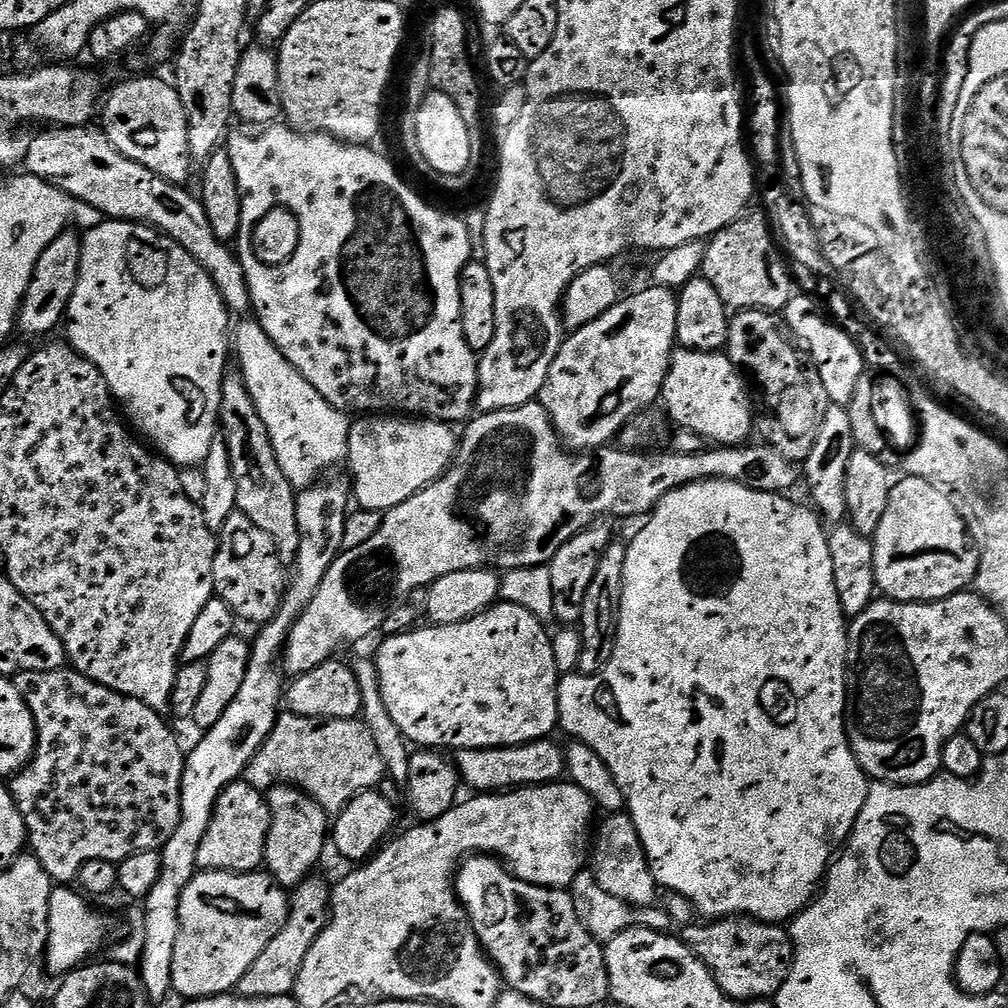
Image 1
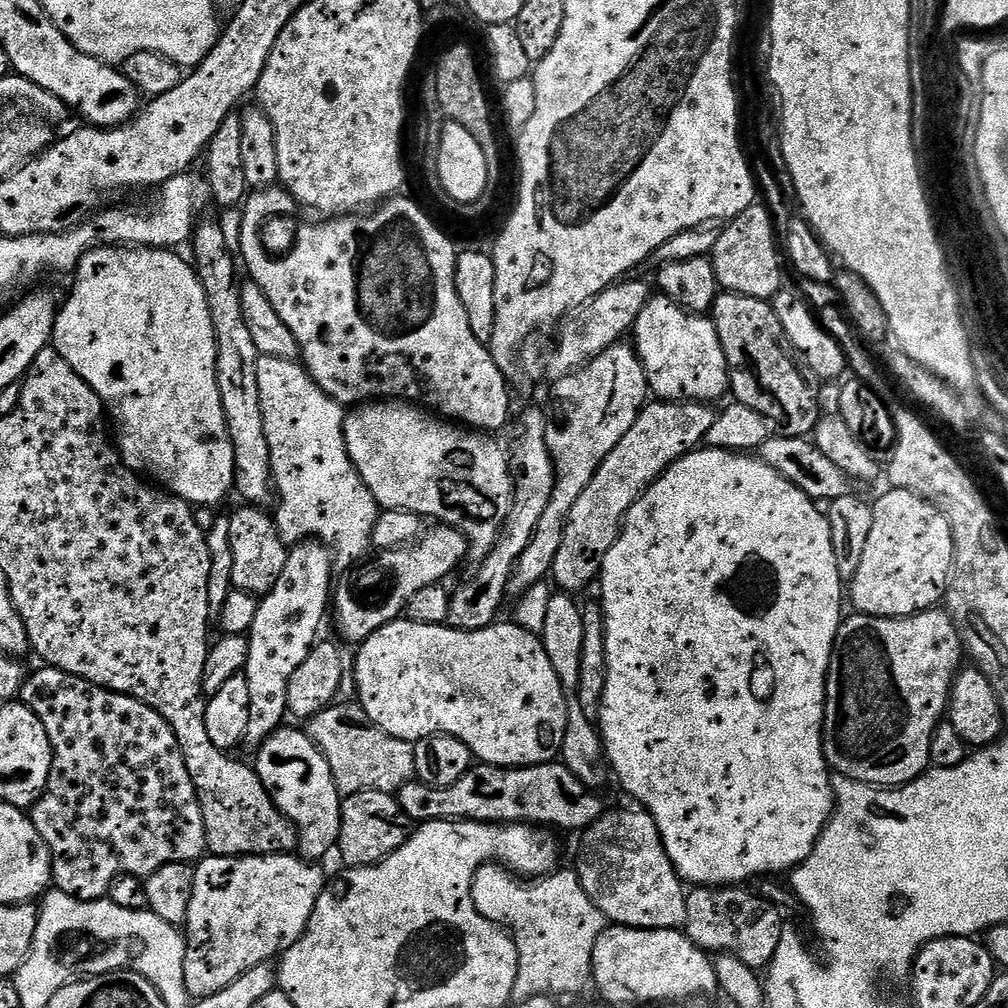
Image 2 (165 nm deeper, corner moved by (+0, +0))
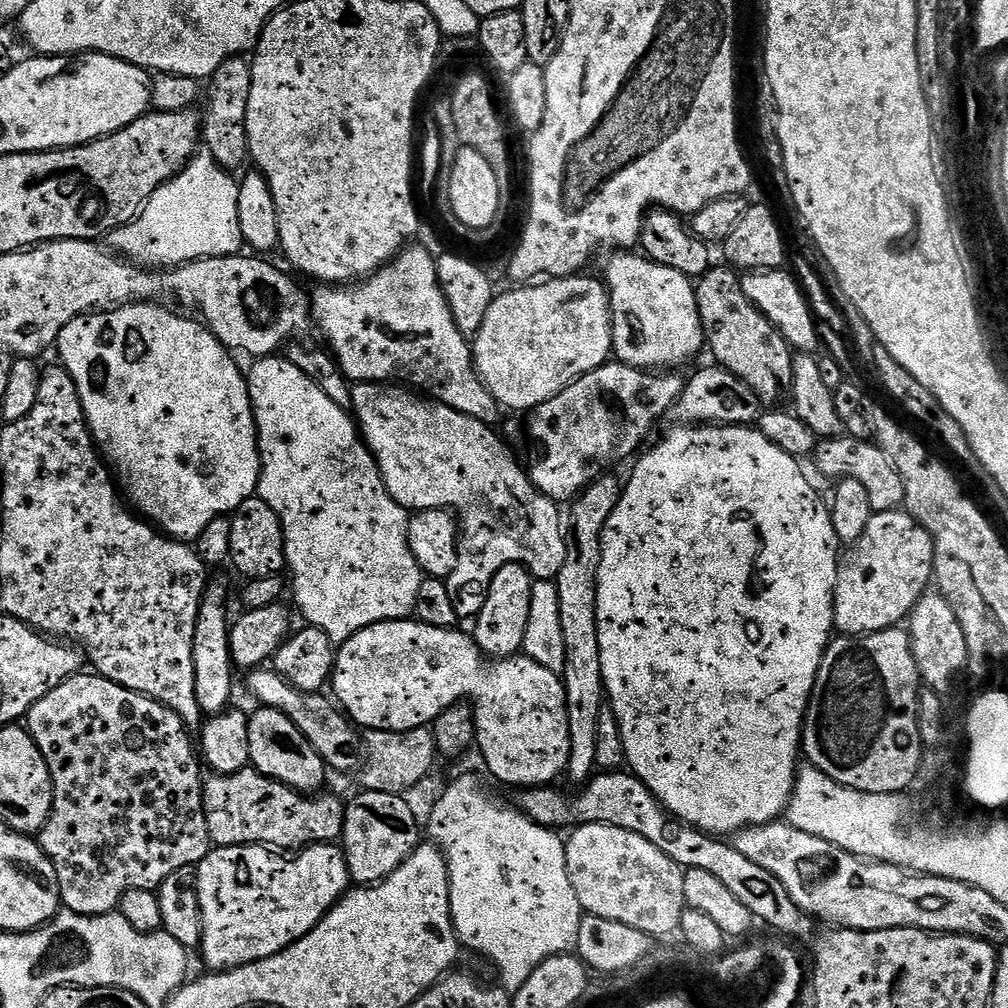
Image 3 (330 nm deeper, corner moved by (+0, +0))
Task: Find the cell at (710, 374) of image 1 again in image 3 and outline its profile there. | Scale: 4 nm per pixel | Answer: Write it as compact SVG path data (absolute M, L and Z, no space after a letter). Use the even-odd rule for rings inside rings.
M624 250L612 254L608 265L604 268L602 279L608 290L612 306L612 351L615 359L621 364L629 364L645 370L676 370L679 364L692 360L706 348L704 327L698 314L698 302L693 281L689 277L678 274L678 270L670 270L670 266L657 264L643 254L637 256Z

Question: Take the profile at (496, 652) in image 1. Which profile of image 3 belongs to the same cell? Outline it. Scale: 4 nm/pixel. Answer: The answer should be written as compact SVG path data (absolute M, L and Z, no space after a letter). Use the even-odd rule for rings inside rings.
M416 618L387 620L381 624L370 626L366 630L358 630L358 634L354 634L349 640L339 645L336 654L336 669L332 671L330 681L331 695L338 701L339 707L343 709L353 725L364 730L382 730L383 732L409 732L415 728L431 725L432 721L437 720L450 706L470 701L472 713L476 715L476 738L474 744L477 749L480 747L480 752L484 755L484 764L488 767L488 772L494 779L501 780L504 784L513 784L516 790L538 788L556 782L559 776L563 777L565 775L568 759L570 758L570 726L566 718L566 694L564 693L563 679L557 673L546 670L546 666L538 666L538 662L534 662L523 654L507 658L489 658L481 652L475 639L469 633L467 636L466 633L460 631L421 624L419 619Z

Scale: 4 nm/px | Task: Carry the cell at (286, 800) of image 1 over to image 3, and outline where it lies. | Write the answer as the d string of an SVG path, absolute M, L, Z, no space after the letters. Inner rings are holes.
M257 707L248 717L250 730L250 764L257 772L269 776L271 780L282 782L296 792L316 794L321 791L324 784L326 765L324 759L317 754L314 746L306 742L302 730L273 708Z

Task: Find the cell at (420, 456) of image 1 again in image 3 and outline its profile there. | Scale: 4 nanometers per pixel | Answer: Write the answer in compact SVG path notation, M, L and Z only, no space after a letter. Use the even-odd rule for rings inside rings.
M353 383L352 408L362 439L371 450L394 502L412 514L426 510L451 510L458 517L460 554L446 581L456 617L461 621L471 621L480 613L493 574L509 562L523 564L536 580L555 581L568 553L566 528L560 525L561 505L532 485L521 461L520 464L516 461L515 454L504 445L493 425L484 424L407 387L389 386L387 383Z

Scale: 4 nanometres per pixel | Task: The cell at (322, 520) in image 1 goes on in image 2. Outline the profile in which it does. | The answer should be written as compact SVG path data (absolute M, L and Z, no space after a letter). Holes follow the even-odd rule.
M311 538L293 544L288 549L286 566L282 566L282 575L269 592L264 593L258 606L258 614L254 618L254 626L247 633L250 654L242 675L248 679L250 686L250 722L246 726L243 738L245 745L249 744L252 750L259 749L260 745L274 735L277 728L285 723L288 716L288 703L286 702L286 686L290 686L290 677L310 654L312 645L317 643L320 627L324 624L324 615L330 612L330 597L334 592L334 557L330 549L318 540Z

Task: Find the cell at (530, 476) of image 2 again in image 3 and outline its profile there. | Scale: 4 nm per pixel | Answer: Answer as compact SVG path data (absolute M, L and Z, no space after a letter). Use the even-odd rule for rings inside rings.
M609 362L579 376L566 390L531 409L526 471L532 485L564 506L600 479L620 444L624 444L626 455L635 457L652 427L663 416L667 417L680 400L686 380L676 375L680 374L657 374L629 364Z

